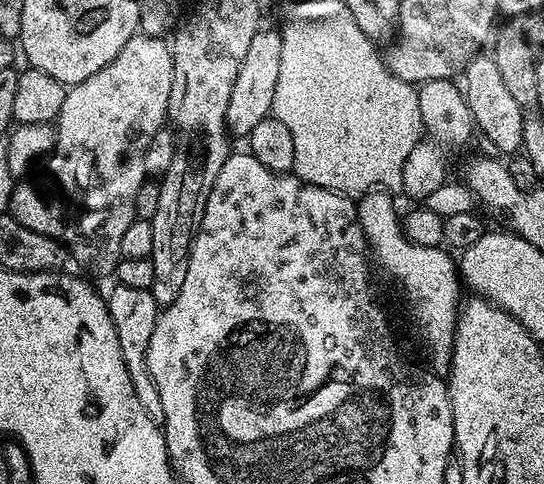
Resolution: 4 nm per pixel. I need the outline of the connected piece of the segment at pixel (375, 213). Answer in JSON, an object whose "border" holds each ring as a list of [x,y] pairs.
{"border":[[[384,190],[365,192],[356,204],[356,217],[368,240],[371,259],[375,267],[393,276],[400,283],[404,296],[408,299],[408,308],[412,311],[412,320],[424,331],[424,340],[428,343],[428,352],[432,355],[431,367],[437,373],[447,373],[452,362],[452,343],[456,337],[456,322],[462,307],[462,280],[458,275],[458,264],[443,247],[431,248],[408,240],[404,233],[402,216],[396,213],[396,204]]]}

